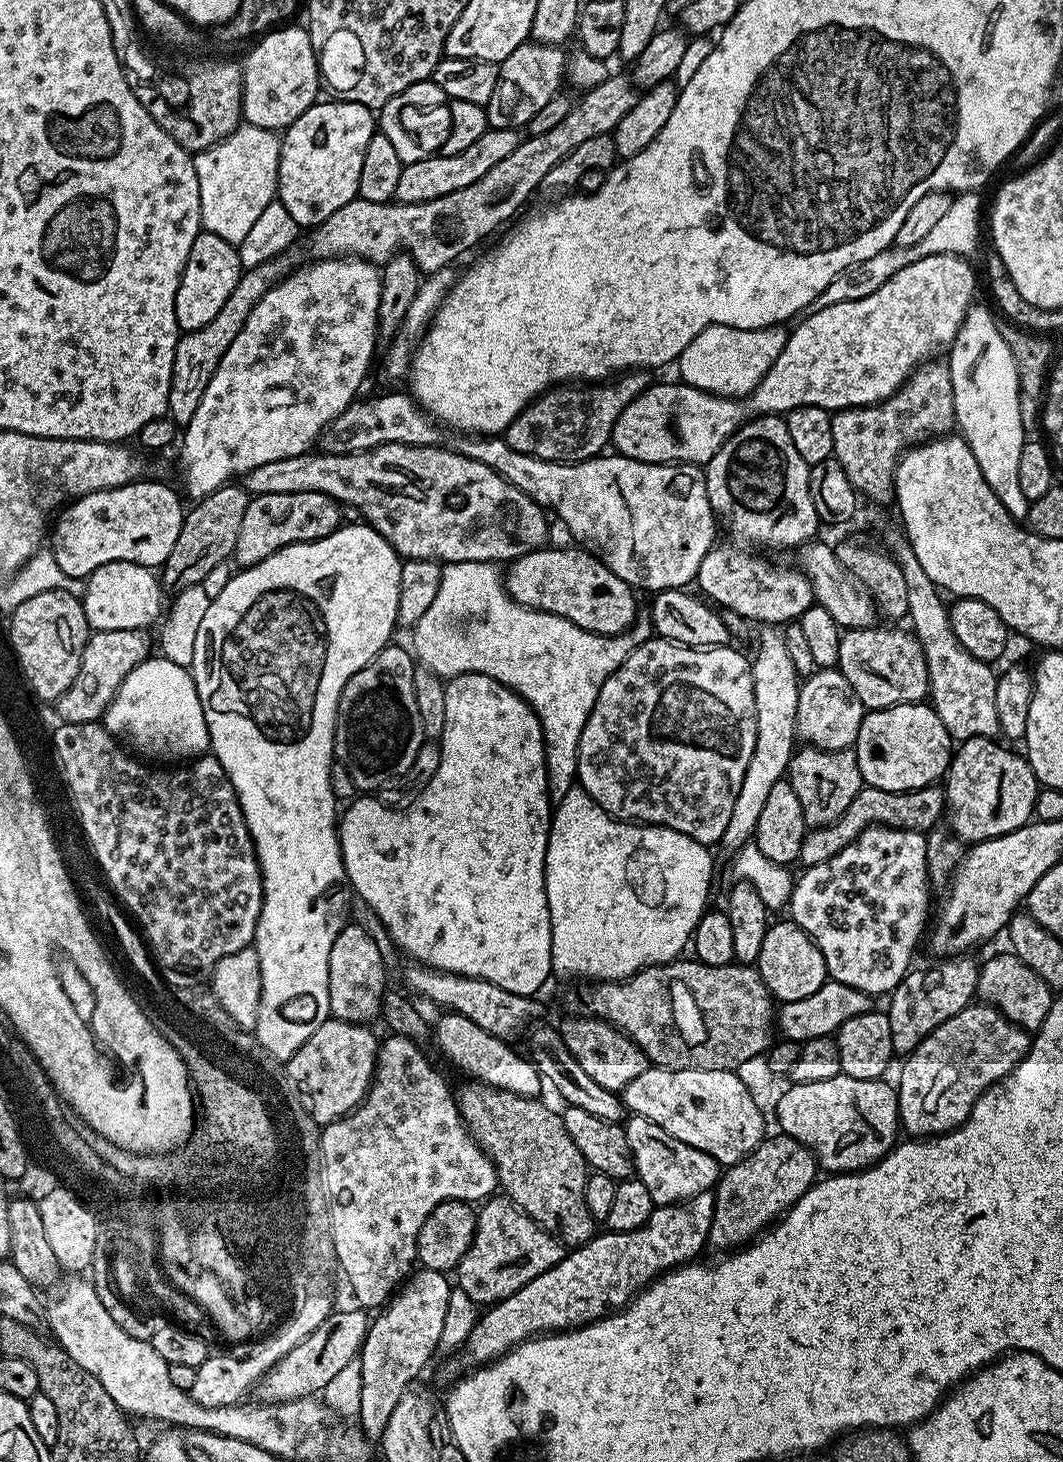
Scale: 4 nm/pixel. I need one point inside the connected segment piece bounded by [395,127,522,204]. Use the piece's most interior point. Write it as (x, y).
(431, 177)

